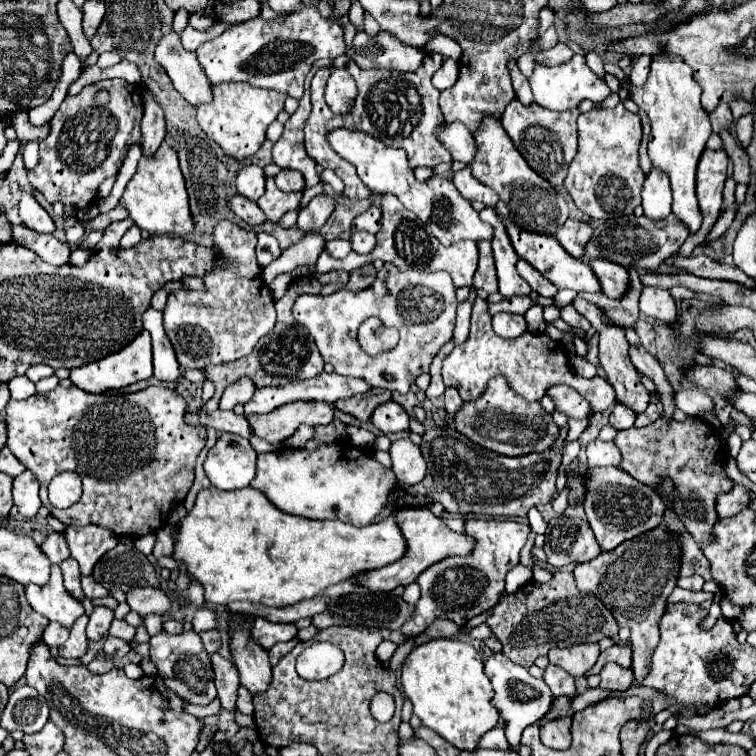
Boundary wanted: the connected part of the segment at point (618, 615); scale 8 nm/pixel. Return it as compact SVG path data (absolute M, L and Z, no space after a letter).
M661 524L647 534L619 544L615 550L603 552L585 564L577 564L573 570L579 592L595 594L613 612L619 626L631 628L631 668L639 686L651 672L651 656L659 642L659 620L665 612L665 600L677 584L679 558L681 552L677 548L677 540L673 540Z

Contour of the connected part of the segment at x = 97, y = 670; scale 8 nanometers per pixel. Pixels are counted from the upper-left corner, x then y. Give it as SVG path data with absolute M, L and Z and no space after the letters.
M95 658L87 668L89 668L93 674L105 674L105 672L109 672L109 670L113 668L113 662L111 662L109 658L107 658L107 660L103 660L103 658L101 658L101 660Z

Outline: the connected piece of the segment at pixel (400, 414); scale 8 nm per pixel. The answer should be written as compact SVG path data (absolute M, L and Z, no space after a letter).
M385 402L379 408L375 408L371 422L375 428L379 428L383 434L399 434L409 432L409 414L397 404L397 402Z

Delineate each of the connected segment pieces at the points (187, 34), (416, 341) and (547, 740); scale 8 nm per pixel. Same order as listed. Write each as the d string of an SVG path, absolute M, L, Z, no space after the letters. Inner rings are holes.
M217 22L217 26L211 28L211 30L207 30L207 32L199 32L199 30L195 30L195 28L185 28L185 30L181 32L183 46L189 48L191 51L196 51L202 43L211 40L211 38L215 38L215 36L221 34L225 28L229 28L229 24L225 24L225 22Z
M385 264L377 272L377 280L365 290L359 290L359 292L337 290L329 296L301 294L295 300L293 316L301 326L305 326L309 330L309 334L315 338L315 344L317 344L323 360L331 362L337 374L365 378L365 382L371 384L373 388L385 388L391 392L407 394L411 384L415 384L417 376L429 372L429 364L431 364L433 356L441 350L441 346L445 346L451 340L453 324L455 324L455 308L457 308L455 288L453 288L451 276L447 272L433 272L433 274L417 272L417 270L401 272L401 270L393 268L393 264ZM369 316L377 316L385 328L397 328L399 330L399 334L401 334L399 344L391 352L385 352L379 356L369 356L361 350L361 346L357 342L357 328Z
M557 718L541 726L541 742L555 750L565 750L571 744L571 718Z

